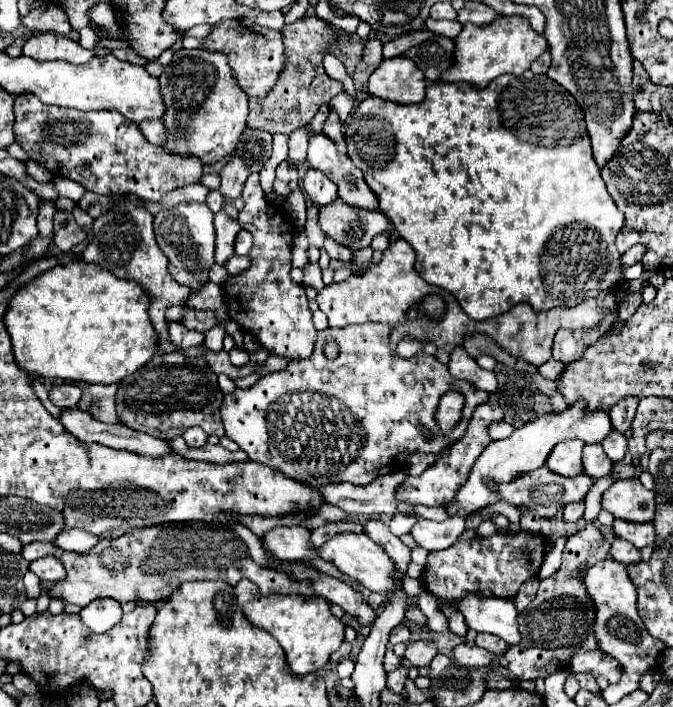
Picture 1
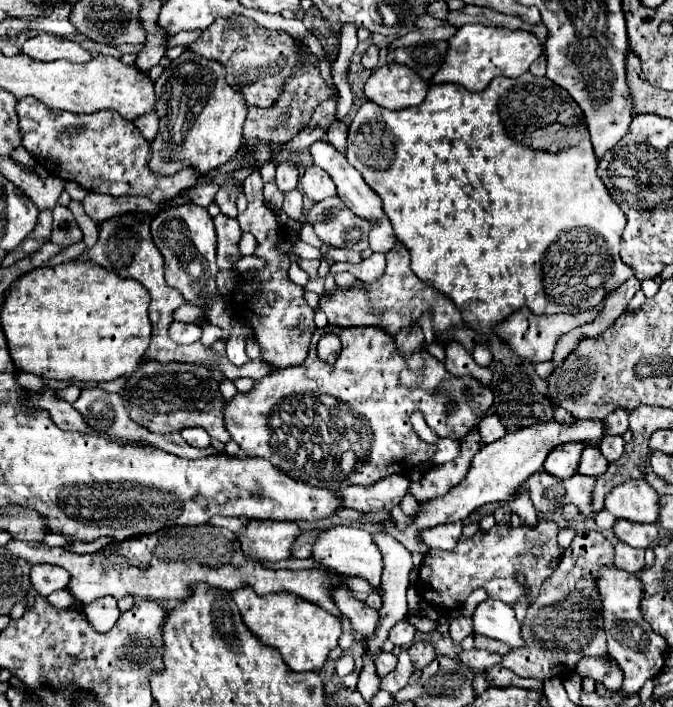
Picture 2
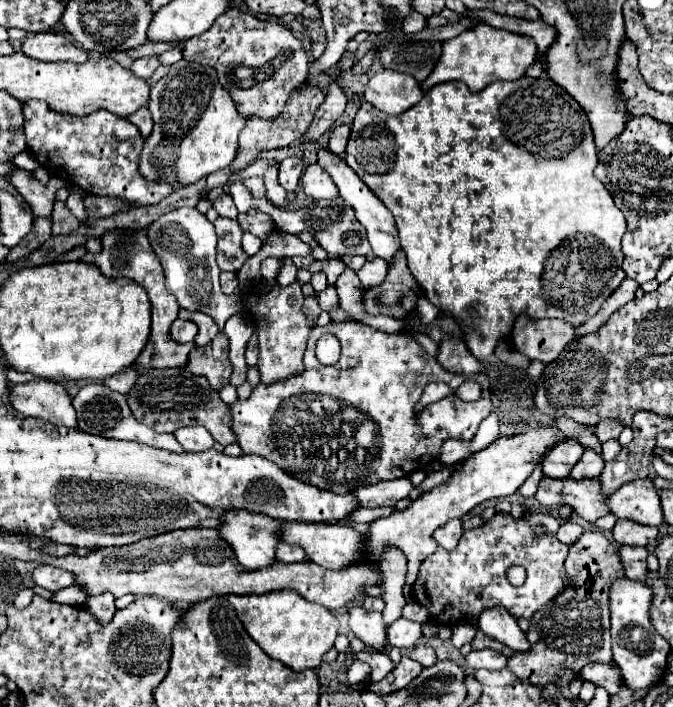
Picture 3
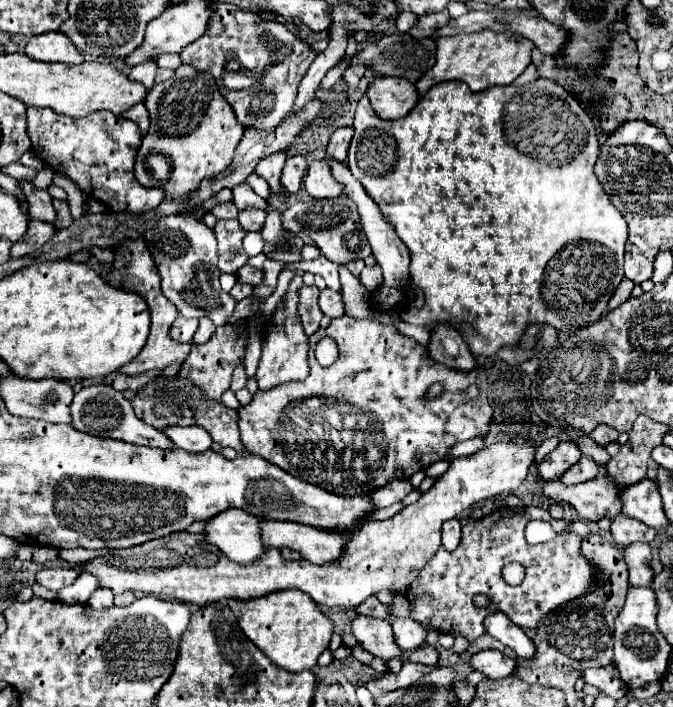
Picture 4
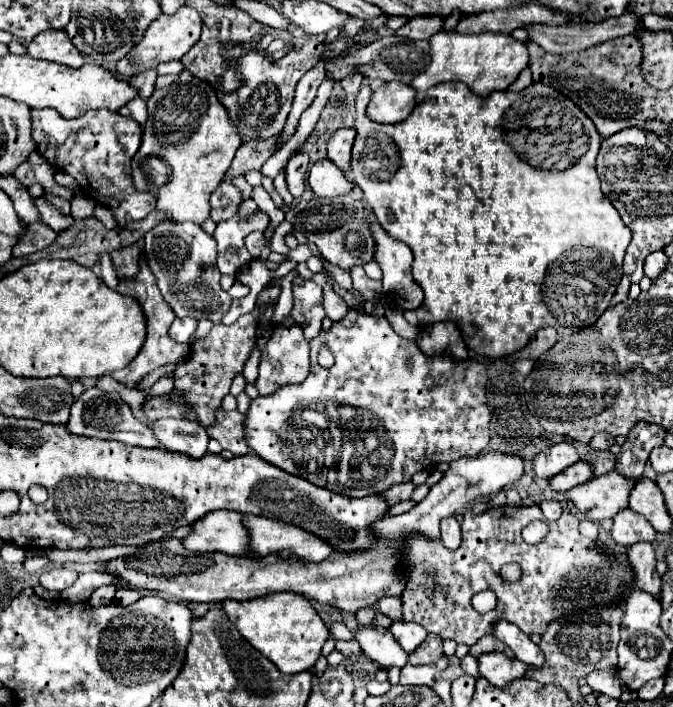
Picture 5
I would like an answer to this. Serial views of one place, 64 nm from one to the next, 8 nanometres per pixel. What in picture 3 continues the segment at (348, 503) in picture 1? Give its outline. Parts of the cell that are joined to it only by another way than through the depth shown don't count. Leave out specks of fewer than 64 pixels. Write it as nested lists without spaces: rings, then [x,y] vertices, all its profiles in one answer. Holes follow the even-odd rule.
[[[408,478],[400,480],[388,480],[384,484],[372,484],[372,488],[358,488],[356,496],[360,500],[360,506],[364,508],[376,508],[376,506],[392,506],[398,500],[406,498],[414,486]]]

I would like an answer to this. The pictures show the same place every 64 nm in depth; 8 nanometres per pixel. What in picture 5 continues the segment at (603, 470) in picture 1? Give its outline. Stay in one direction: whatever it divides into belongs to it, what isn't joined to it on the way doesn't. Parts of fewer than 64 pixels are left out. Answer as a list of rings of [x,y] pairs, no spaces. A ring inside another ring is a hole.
[[[576,462],[570,468],[566,468],[564,472],[552,476],[548,480],[548,484],[552,486],[554,492],[566,492],[574,486],[580,486],[584,482],[588,482],[592,478],[592,468],[586,462]]]

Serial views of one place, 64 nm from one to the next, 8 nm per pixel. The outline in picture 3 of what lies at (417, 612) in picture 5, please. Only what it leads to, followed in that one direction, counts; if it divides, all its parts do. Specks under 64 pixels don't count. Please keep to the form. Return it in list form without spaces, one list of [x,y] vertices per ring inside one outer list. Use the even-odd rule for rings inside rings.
[[[530,512],[518,520],[514,520],[510,514],[494,514],[494,518],[482,526],[466,530],[456,550],[436,550],[420,566],[418,580],[412,586],[412,596],[428,610],[430,618],[448,626],[452,620],[452,624],[466,622],[478,628],[480,612],[494,606],[506,608],[516,620],[532,620],[536,612],[540,612],[548,602],[552,602],[570,586],[564,568],[570,546],[556,538],[558,528],[560,522],[554,516],[542,512]],[[536,524],[544,524],[548,534],[534,538],[532,528]],[[514,564],[524,566],[528,574],[520,588],[514,588],[506,580],[506,570]]]

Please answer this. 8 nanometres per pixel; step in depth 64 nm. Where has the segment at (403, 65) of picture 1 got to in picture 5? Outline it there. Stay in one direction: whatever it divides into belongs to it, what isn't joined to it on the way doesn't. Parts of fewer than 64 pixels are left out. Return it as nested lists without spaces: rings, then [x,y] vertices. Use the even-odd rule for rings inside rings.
[[[382,84],[372,92],[366,116],[378,124],[398,124],[408,118],[416,106],[416,92],[406,84]]]

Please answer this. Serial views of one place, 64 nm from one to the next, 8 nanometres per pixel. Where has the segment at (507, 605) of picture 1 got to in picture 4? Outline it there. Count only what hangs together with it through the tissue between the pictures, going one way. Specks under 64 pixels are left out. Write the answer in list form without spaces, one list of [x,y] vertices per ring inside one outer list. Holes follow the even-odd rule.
[[[500,612],[488,614],[484,620],[484,626],[490,632],[490,636],[494,636],[502,644],[510,646],[518,658],[522,658],[522,660],[534,658],[534,654],[536,654],[534,642],[524,634],[522,628],[516,628],[516,624],[512,624],[512,620],[508,620],[508,616],[504,616]]]

